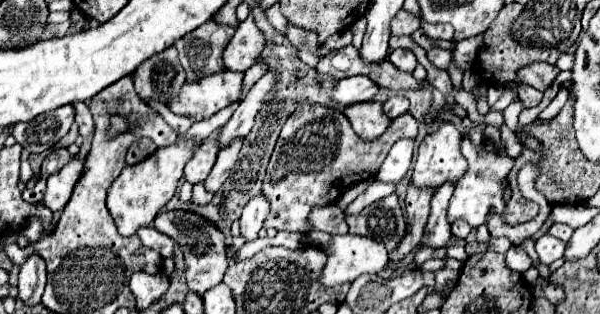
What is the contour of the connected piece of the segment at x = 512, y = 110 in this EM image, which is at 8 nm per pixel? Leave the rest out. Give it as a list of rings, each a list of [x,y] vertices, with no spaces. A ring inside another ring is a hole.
[[[515,101],[515,103],[511,103],[505,111],[503,111],[503,117],[505,117],[505,125],[513,131],[513,133],[517,133],[517,131],[521,131],[523,127],[517,123],[517,117],[519,117],[519,113],[521,113],[521,109],[523,109],[523,105],[521,105],[521,101]]]

